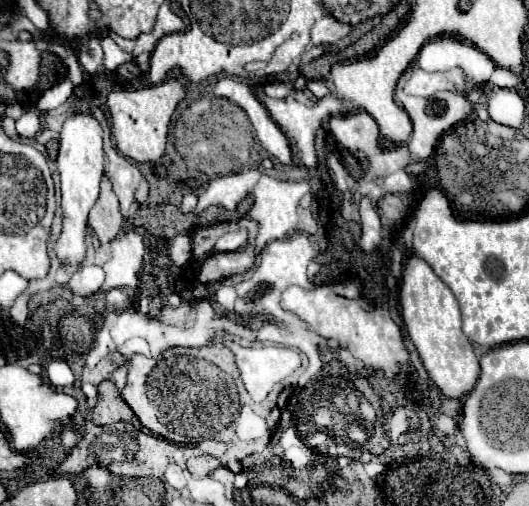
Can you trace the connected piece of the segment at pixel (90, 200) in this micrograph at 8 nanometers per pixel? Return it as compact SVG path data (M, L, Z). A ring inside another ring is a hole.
M73 113L67 117L59 137L59 157L57 169L61 175L61 207L63 207L63 233L55 245L61 261L77 263L85 255L85 229L87 215L99 197L99 183L103 177L103 129L101 123L89 113Z

